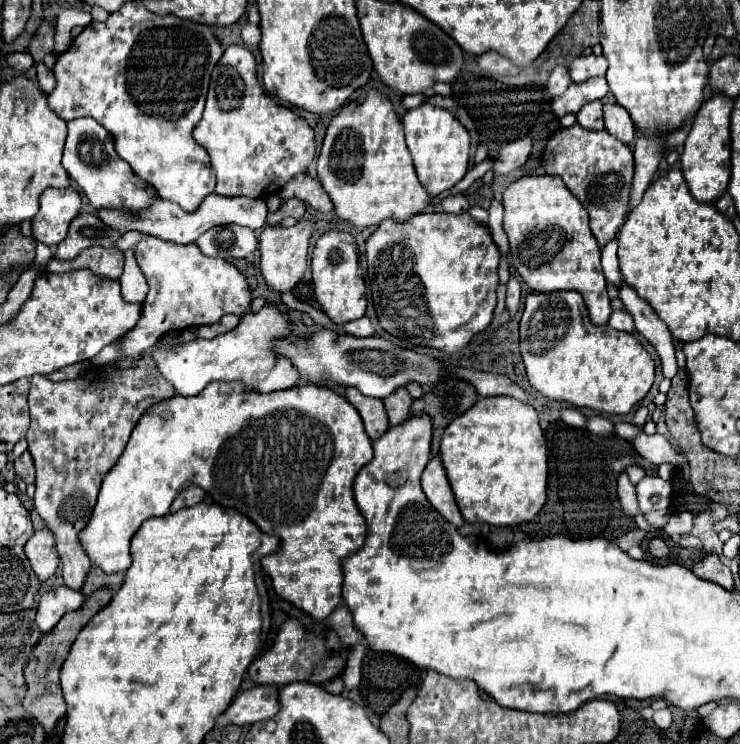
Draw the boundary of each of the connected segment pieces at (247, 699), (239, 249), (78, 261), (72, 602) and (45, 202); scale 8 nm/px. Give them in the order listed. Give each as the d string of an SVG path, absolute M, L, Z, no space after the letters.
M258 685L242 691L224 711L228 723L244 727L256 721L272 719L278 713L278 689L272 685Z
M218 225L208 229L194 243L208 257L240 259L248 257L258 247L258 237L252 229L242 225Z
M92 247L92 249L84 249L72 261L52 259L48 265L48 271L54 271L54 273L66 273L66 271L78 271L78 269L88 269L102 279L118 281L124 269L124 253L118 249Z
M66 585L50 589L42 595L36 611L36 623L42 633L50 633L54 625L62 619L64 613L80 609L84 603L84 595L74 589L68 589Z
M64 187L64 189L46 189L42 195L40 195L40 211L36 213L36 217L32 219L32 231L34 231L34 237L38 241L42 241L44 245L58 245L66 233L68 233L68 227L70 223L78 217L80 213L80 195L74 187Z

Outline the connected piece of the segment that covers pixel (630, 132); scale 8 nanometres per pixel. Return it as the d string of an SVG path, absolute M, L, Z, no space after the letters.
M608 103L604 105L604 123L606 123L606 131L610 135L614 135L616 139L630 143L634 139L634 123L628 115L628 111L624 107L620 107L618 103Z

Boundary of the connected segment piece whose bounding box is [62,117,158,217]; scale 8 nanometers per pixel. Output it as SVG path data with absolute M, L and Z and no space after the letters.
M80 117L68 121L68 137L64 145L62 165L68 175L78 183L78 187L90 199L90 205L98 209L122 209L132 217L140 217L140 211L148 209L152 201L158 199L156 191L116 155L112 135L96 123L92 117Z

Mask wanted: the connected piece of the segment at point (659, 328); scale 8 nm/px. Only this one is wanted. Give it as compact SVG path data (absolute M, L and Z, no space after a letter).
M622 283L622 287L620 287L620 299L626 305L626 311L632 313L636 331L644 339L648 339L652 343L652 347L656 349L656 353L662 361L664 379L674 379L678 373L678 365L676 365L676 357L674 357L674 343L672 343L674 339L672 339L668 327L664 327L664 323L656 317L652 307L648 307L648 303L644 299L640 299L634 293L634 289L630 289L626 283Z

